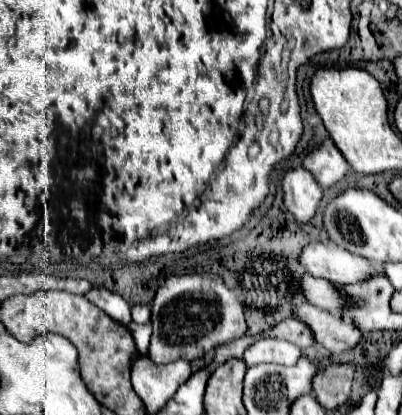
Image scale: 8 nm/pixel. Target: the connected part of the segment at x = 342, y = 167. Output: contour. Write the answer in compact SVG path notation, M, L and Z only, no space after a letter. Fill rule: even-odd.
M330 138L314 146L302 158L302 166L314 174L316 182L322 188L330 188L332 184L340 182L348 174L348 162L344 160L344 156L340 154L340 150L334 146Z

